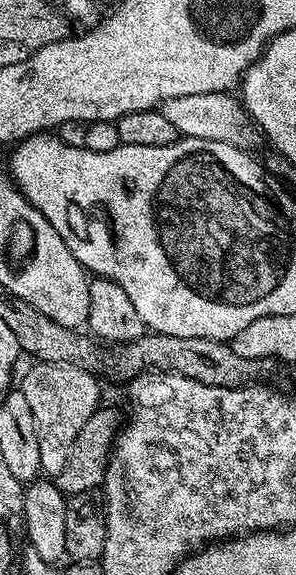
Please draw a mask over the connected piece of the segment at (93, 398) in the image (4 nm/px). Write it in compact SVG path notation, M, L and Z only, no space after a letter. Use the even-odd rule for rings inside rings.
M39 361L24 375L24 383L19 384L19 391L26 393L26 402L34 409L34 425L38 425L38 450L42 457L41 472L45 476L54 477L62 473L62 465L66 465L66 457L70 457L70 445L74 445L74 437L78 437L82 425L90 421L90 417L101 406L101 380L91 375L86 369L69 363Z

